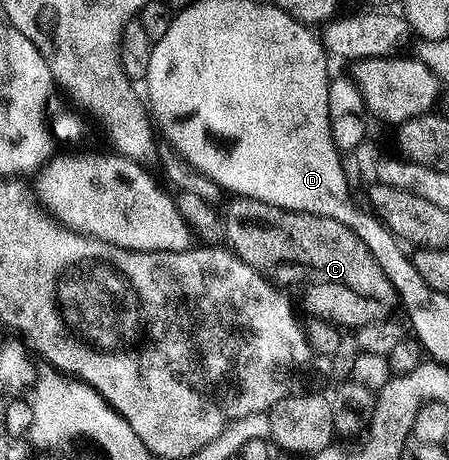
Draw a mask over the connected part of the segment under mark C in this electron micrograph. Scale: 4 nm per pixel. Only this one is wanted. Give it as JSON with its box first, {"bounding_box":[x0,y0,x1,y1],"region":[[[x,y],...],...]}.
{"bounding_box":[225,197,397,331],"region":[[[235,197],[228,200],[225,209],[226,244],[235,256],[241,258],[249,267],[253,267],[266,277],[272,285],[286,291],[300,306],[304,305],[312,317],[320,317],[332,325],[346,327],[351,331],[365,323],[386,321],[397,309],[397,294],[385,271],[377,267],[377,259],[365,247],[363,238],[345,223],[337,223],[337,219],[329,219],[321,215],[309,215],[301,211],[289,211],[281,207],[273,207],[269,203],[254,201],[248,197]]]}

